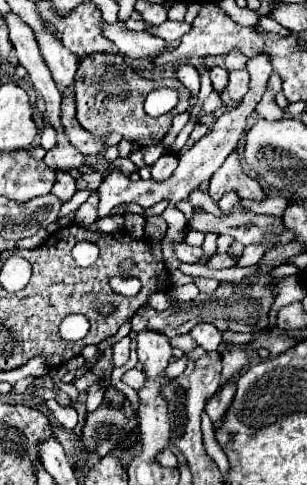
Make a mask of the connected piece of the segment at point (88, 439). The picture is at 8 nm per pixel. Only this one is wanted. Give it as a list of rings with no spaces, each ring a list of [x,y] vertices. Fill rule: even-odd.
[[[126,402],[124,408],[100,406],[98,410],[86,416],[82,444],[100,456],[106,456],[112,448],[118,446],[122,430],[132,430],[136,426],[136,422],[132,420],[134,410],[130,408],[130,402]]]

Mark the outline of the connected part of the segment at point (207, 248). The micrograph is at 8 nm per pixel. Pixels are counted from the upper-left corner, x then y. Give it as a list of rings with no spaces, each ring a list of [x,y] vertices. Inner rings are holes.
[[[206,234],[206,240],[202,244],[202,250],[204,250],[204,260],[200,260],[198,264],[206,264],[206,260],[210,258],[210,254],[216,252],[216,234]]]

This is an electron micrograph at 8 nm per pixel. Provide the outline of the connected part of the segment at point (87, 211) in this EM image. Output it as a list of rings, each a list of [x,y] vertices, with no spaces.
[[[90,196],[78,210],[78,220],[80,224],[92,224],[98,219],[98,196]]]

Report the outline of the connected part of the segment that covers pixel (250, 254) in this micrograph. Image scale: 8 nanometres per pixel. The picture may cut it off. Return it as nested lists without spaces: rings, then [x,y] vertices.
[[[250,244],[250,246],[246,246],[238,266],[254,266],[254,264],[258,264],[262,254],[266,254],[268,250],[270,250],[270,244]]]

